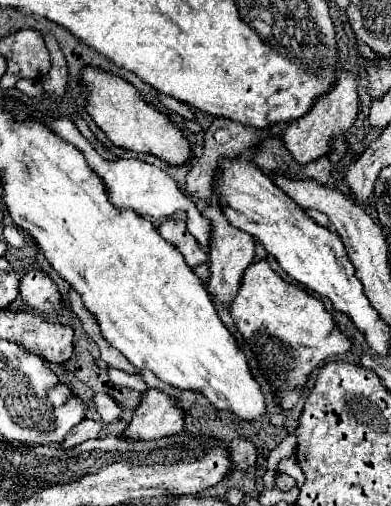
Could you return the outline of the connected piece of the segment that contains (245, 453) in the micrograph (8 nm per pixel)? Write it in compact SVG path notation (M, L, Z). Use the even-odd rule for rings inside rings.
M235 439L235 443L231 445L231 459L235 469L245 469L255 465L255 459L257 459L255 445L247 439Z

